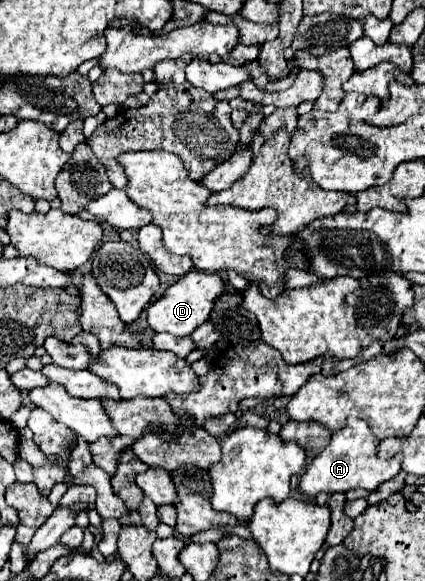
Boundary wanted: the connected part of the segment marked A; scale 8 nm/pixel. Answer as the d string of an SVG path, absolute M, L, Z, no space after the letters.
M352 418L348 426L342 430L336 430L332 434L330 444L314 458L314 462L308 466L308 470L300 478L300 490L308 498L316 498L320 492L348 492L352 488L364 488L364 490L374 490L382 482L394 478L400 472L402 464L402 454L392 456L390 460L380 460L376 456L376 446L378 440L372 436L368 424L364 420Z

